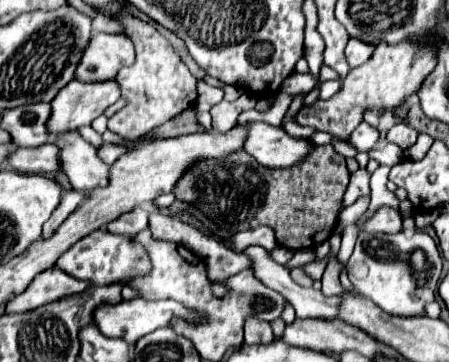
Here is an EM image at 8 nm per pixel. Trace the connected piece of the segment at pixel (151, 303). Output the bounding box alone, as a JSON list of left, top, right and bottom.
[95,298,205,344]

